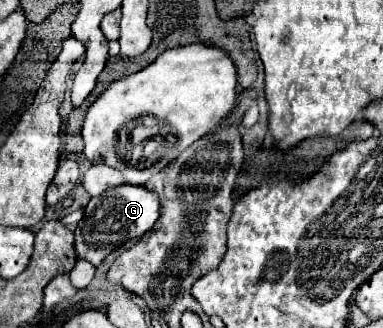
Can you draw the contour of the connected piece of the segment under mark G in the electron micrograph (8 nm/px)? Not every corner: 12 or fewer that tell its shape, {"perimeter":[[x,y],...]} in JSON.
{"perimeter":[[145,186],[93,196],[75,228],[77,258],[99,266],[159,218]]}

